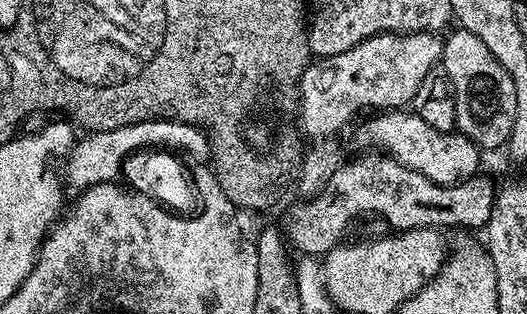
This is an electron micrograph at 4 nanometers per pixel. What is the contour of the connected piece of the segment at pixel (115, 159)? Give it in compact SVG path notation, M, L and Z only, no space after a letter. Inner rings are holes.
M166 119L155 121L139 121L135 125L123 125L123 129L100 129L90 139L78 138L74 142L65 163L63 179L76 189L94 187L96 183L107 183L116 180L122 174L125 159L134 152L144 152L146 149L177 149L182 147L189 155L201 159L211 151L211 139L200 127L193 127L190 123L172 123Z

